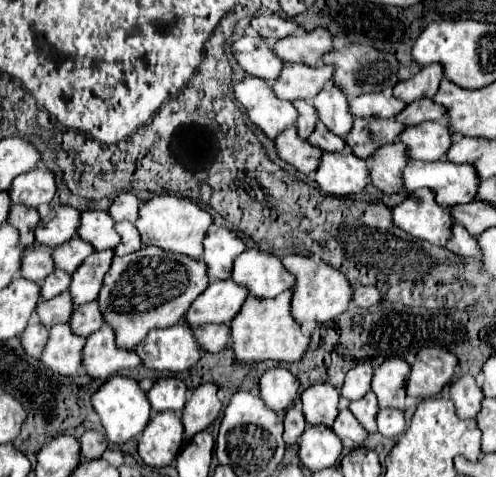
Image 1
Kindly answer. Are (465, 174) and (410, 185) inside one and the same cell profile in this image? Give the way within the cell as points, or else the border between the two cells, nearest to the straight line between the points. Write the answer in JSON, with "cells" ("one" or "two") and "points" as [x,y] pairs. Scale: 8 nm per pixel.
{"cells":"one","points":[[456,177],[442,173]]}

